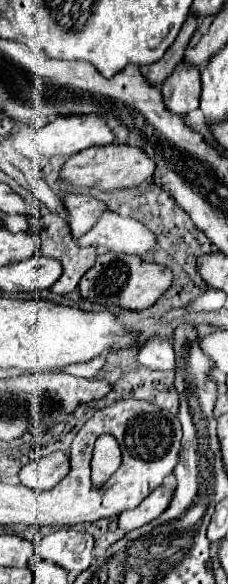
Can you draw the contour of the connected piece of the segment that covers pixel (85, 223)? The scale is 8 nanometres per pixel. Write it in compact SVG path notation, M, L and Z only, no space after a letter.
M64 192L60 194L60 200L68 212L68 226L76 240L96 224L96 218L100 218L100 210L106 208L104 202L86 194Z

